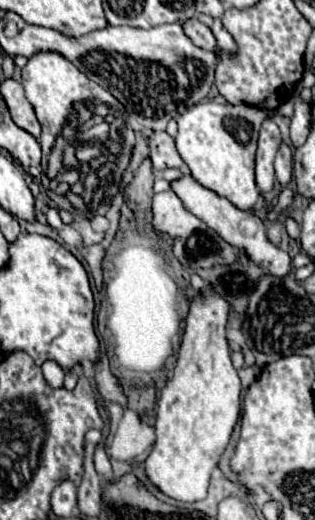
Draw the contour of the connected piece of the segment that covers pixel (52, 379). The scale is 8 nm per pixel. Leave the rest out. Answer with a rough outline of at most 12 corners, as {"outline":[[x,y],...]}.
{"outline":[[45,362],[43,376],[51,388],[63,388],[65,372],[55,362]]}

